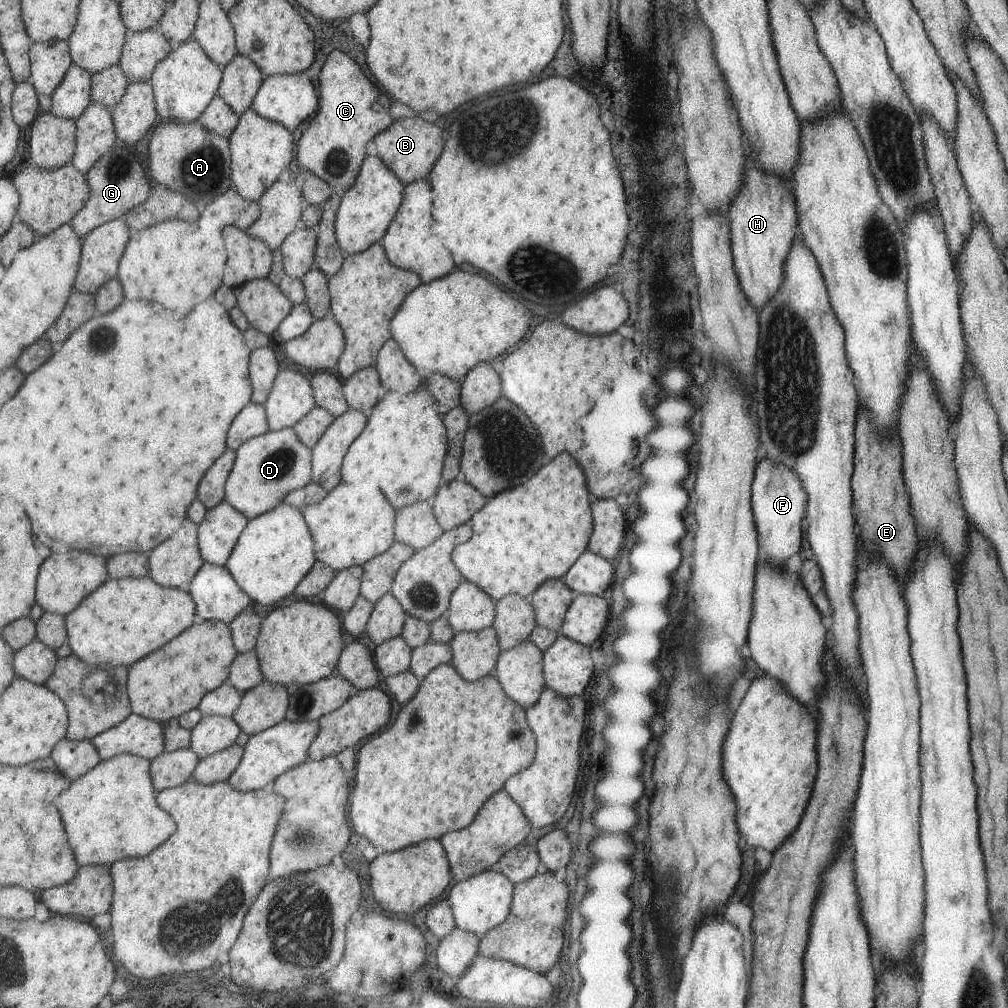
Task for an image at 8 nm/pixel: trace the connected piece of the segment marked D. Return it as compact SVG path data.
M290 427L268 430L265 434L250 438L235 451L232 467L225 479L224 501L246 519L270 511L283 502L288 492L309 484L310 458L311 451L299 442Z

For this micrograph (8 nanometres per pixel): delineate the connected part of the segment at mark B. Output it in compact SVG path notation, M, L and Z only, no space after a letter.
M421 117L398 118L371 141L381 162L404 184L424 179L439 158L444 147L441 129Z

